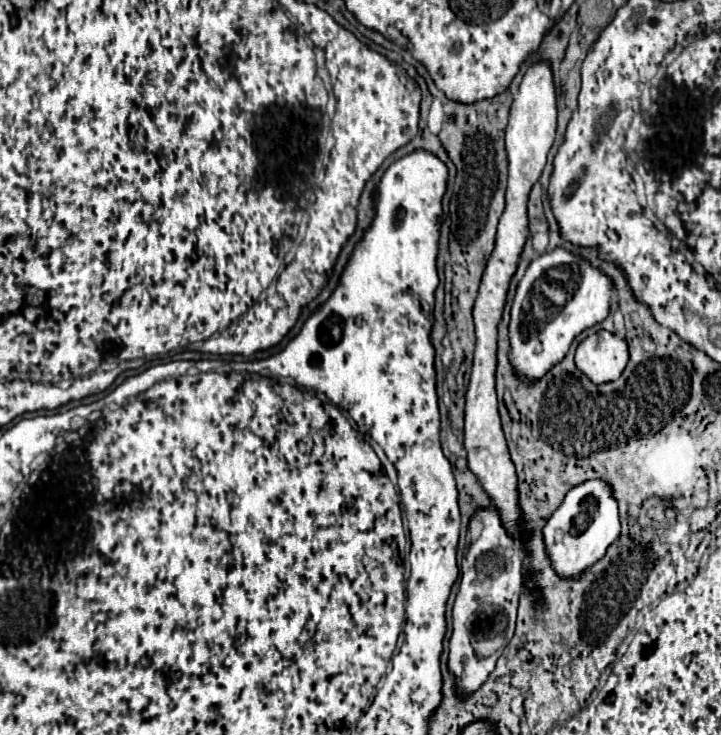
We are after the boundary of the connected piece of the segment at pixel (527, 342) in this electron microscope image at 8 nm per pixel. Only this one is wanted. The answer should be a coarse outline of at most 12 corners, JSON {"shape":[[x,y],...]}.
{"shape":[[536,257],[508,325],[516,377],[542,379],[606,319],[610,277]]}

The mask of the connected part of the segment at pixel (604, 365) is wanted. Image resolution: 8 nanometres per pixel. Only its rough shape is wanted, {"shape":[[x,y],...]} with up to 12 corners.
{"shape":[[588,335],[576,367],[596,385],[616,381],[628,363],[626,341]]}

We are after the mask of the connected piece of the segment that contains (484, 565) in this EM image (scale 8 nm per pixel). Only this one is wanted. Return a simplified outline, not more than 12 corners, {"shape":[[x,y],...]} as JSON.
{"shape":[[498,511],[468,541],[448,667],[474,693],[514,635],[522,549]]}

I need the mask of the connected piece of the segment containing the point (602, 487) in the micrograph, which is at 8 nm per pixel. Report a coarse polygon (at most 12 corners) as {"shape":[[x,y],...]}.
{"shape":[[592,479],[542,527],[550,567],[580,579],[618,539],[618,503]]}

